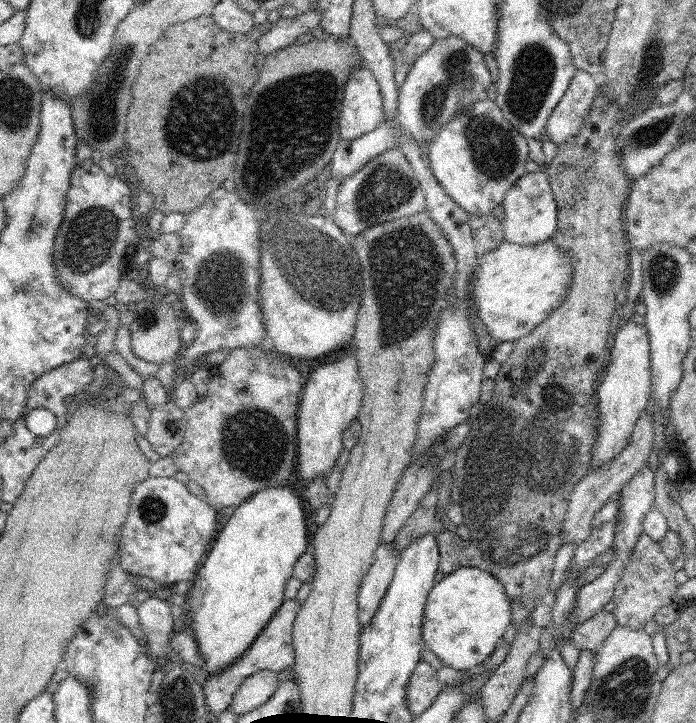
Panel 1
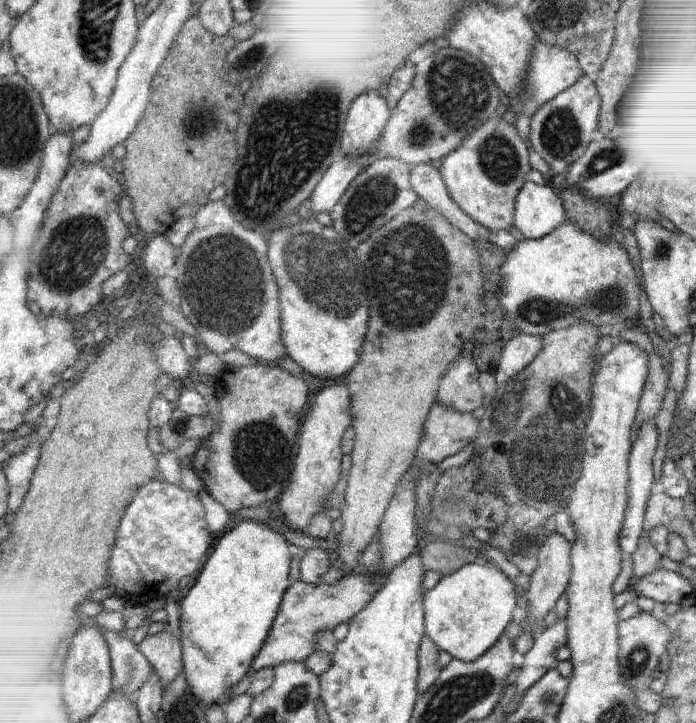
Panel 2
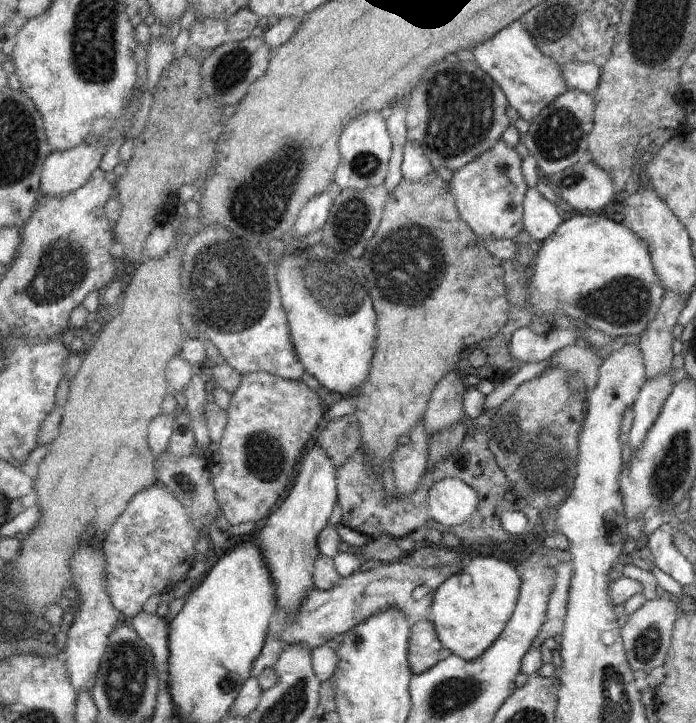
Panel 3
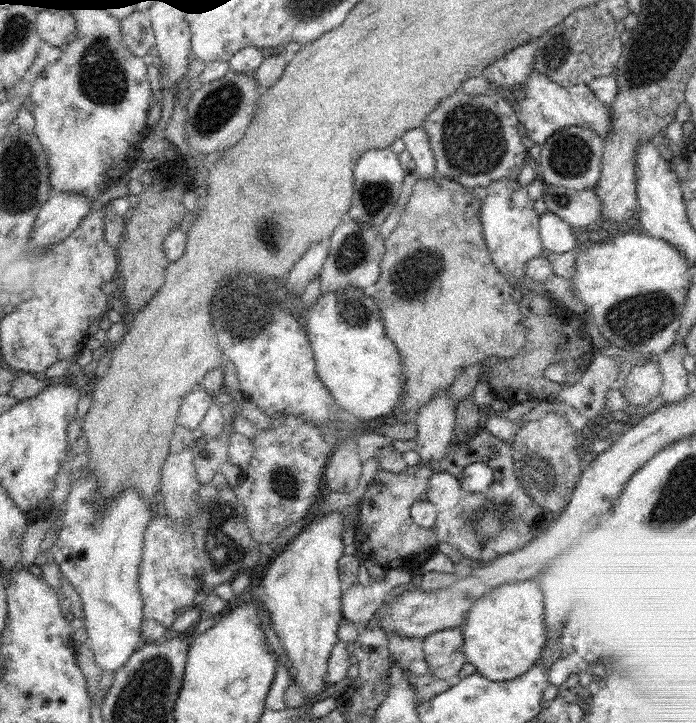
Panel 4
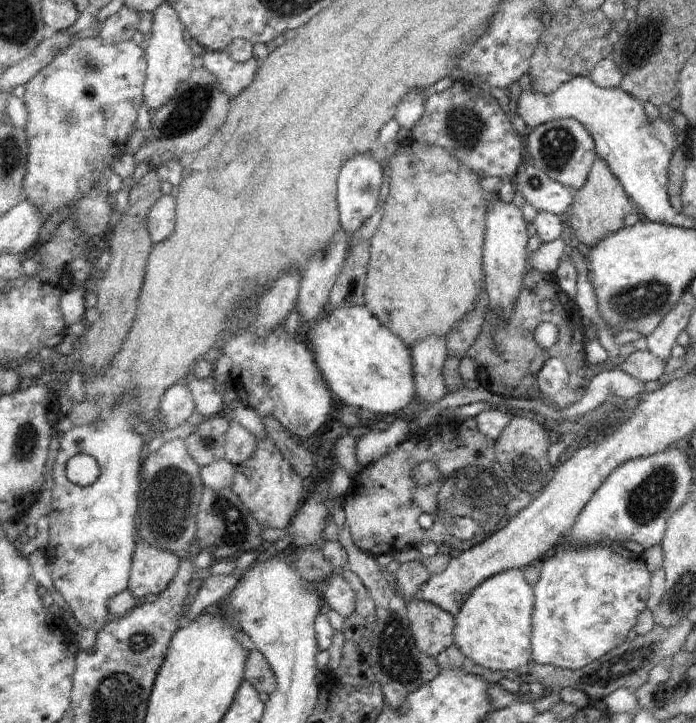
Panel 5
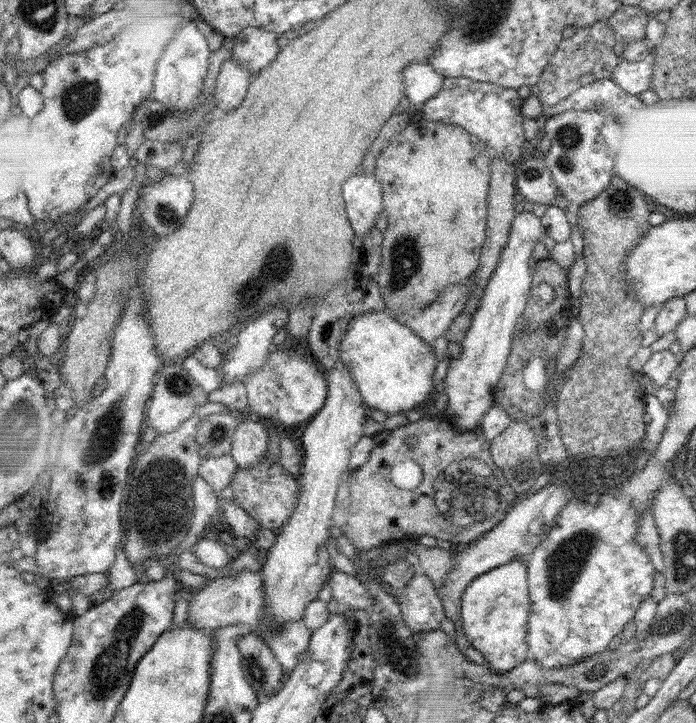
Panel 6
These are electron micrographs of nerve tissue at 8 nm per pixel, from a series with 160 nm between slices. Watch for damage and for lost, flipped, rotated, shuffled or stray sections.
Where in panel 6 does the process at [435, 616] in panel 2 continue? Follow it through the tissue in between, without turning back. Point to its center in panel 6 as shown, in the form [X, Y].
[496, 608]

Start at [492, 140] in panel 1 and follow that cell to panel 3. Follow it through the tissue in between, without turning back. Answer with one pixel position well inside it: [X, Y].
[491, 192]

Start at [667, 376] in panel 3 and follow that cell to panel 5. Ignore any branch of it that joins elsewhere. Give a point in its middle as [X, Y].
[661, 342]

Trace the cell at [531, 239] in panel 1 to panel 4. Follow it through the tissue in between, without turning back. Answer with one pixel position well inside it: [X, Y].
[557, 235]

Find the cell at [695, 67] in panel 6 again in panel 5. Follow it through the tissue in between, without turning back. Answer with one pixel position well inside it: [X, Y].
[670, 17]

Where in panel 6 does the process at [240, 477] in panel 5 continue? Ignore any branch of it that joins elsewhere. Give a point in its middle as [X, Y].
[269, 493]

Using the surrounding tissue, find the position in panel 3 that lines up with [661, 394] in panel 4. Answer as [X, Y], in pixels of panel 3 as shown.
[646, 381]

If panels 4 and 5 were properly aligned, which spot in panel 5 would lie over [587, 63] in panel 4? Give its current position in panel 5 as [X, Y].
[577, 49]

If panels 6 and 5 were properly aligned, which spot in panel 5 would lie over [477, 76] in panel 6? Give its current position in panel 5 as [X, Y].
[465, 83]

